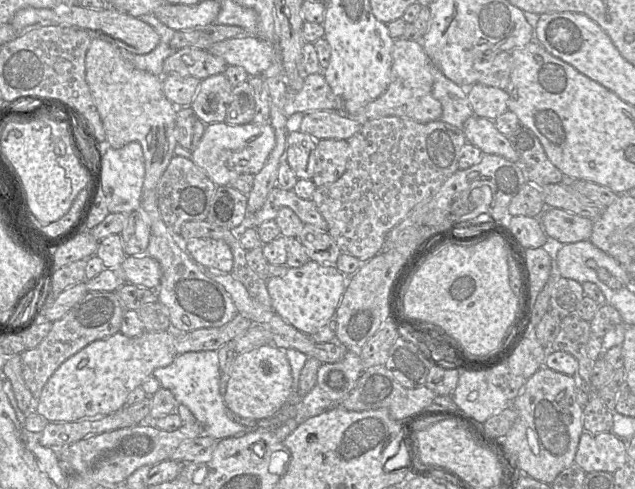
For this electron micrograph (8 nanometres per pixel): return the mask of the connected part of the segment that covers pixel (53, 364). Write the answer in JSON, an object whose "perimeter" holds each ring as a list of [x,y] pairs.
{"perimeter":[[[88,291],[61,319],[53,322],[50,332],[37,347],[20,354],[23,379],[33,397],[39,398],[48,379],[63,362],[93,341],[119,332],[124,311],[116,292]]]}

